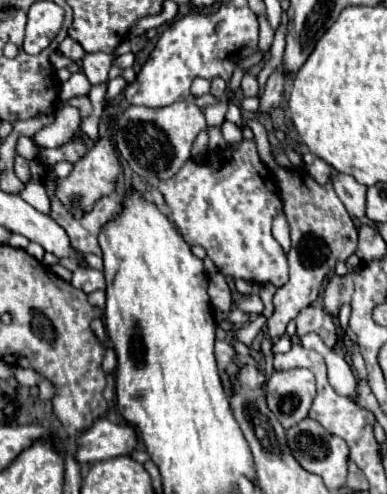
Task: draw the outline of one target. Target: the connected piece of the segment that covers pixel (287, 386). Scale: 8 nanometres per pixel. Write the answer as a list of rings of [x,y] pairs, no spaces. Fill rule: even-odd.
[[[306,368],[274,372],[266,382],[268,408],[284,428],[292,428],[308,416],[314,396],[316,380]]]

